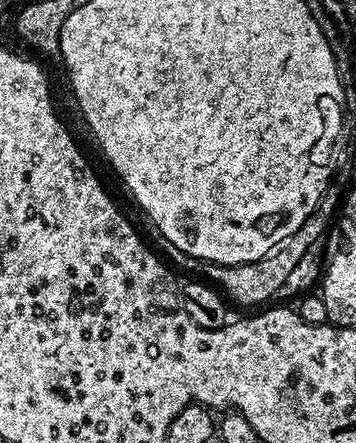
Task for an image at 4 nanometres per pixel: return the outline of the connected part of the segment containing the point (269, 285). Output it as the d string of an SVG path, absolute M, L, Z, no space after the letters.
M309 218L302 227L294 230L294 234L290 234L290 238L278 242L278 246L274 246L274 250L270 250L270 254L266 254L254 262L246 262L245 264L221 264L219 266L209 267L207 269L209 271L209 277L207 276L207 279L212 282L218 282L221 293L233 305L241 304L242 307L248 308L244 310L252 310L257 306L267 305L273 299L275 291L281 289L281 285L289 277L289 273L292 273L294 267L301 261L302 254L306 253L309 245L313 244L314 240L319 236L325 235L326 224L316 219Z

